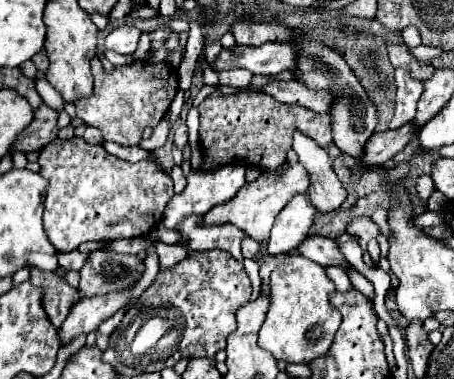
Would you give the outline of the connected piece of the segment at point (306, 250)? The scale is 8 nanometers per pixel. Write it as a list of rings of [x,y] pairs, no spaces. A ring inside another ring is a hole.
[[[307,237],[307,241],[303,241],[303,245],[299,245],[297,249],[303,257],[307,257],[323,267],[329,265],[340,266],[344,270],[350,267],[350,263],[346,260],[339,247],[333,242],[331,238],[321,237]]]

